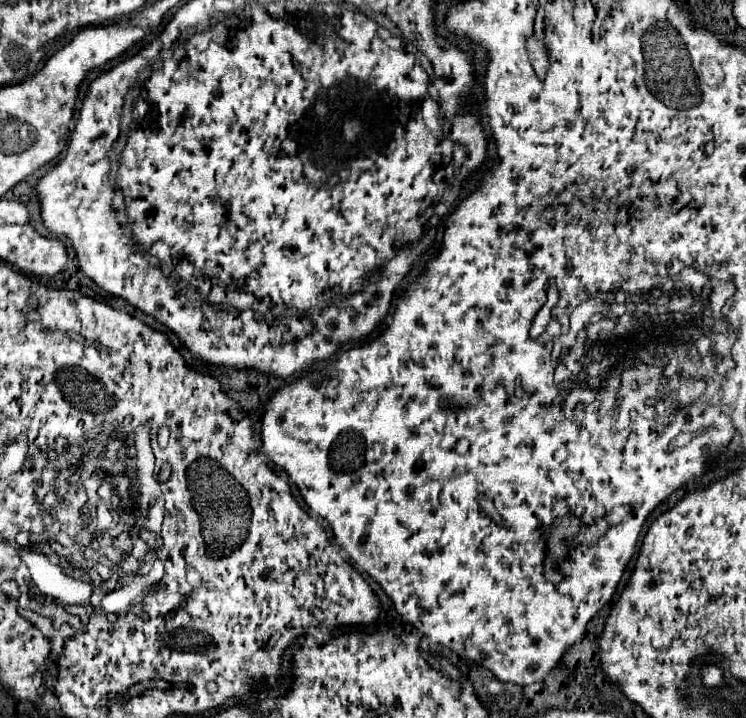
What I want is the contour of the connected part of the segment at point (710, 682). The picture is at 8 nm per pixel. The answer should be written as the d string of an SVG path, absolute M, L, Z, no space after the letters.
M703 667L703 685L705 687L723 687L723 671L719 667Z

